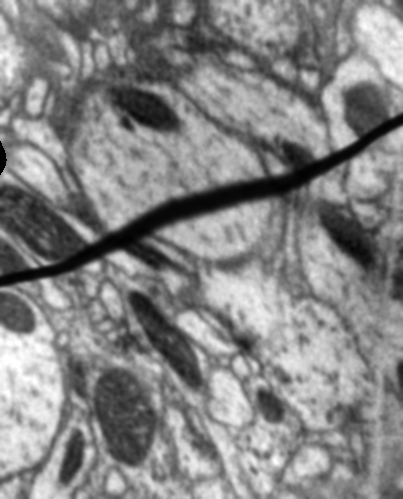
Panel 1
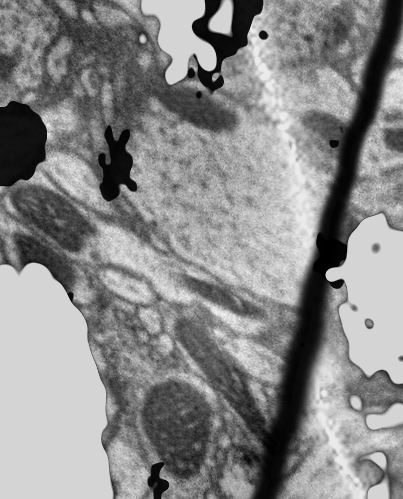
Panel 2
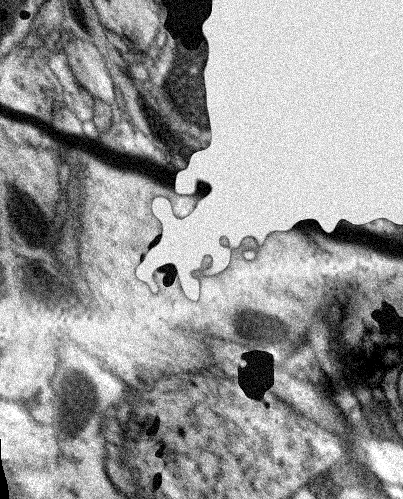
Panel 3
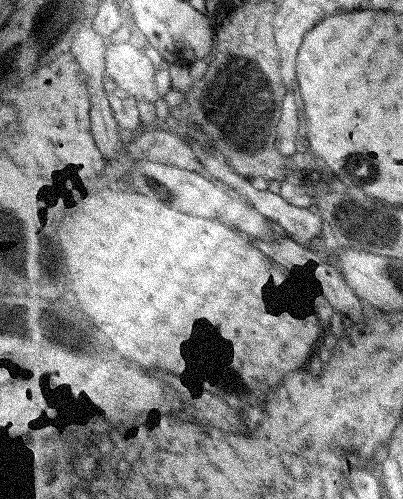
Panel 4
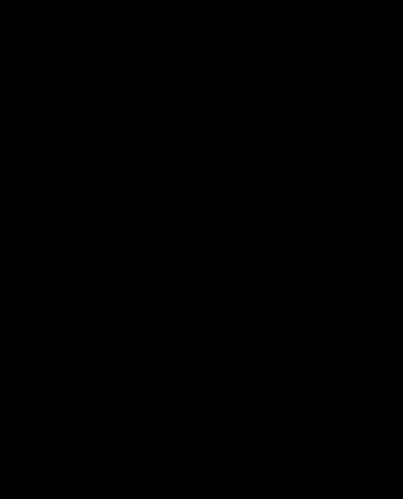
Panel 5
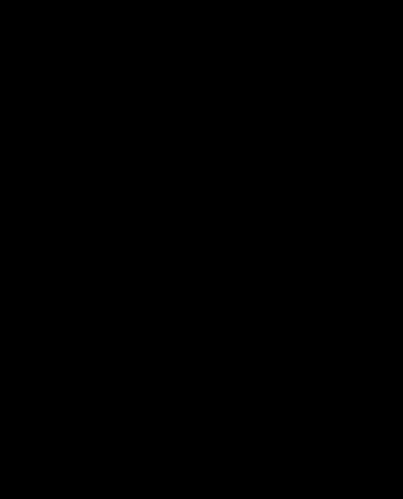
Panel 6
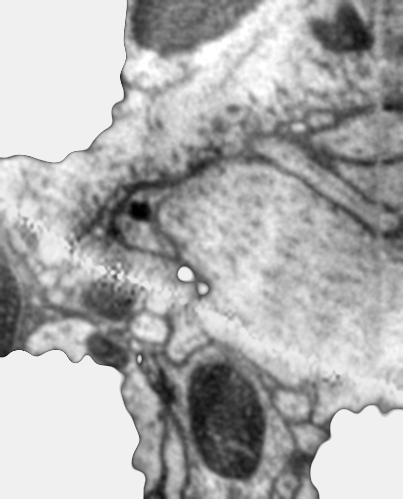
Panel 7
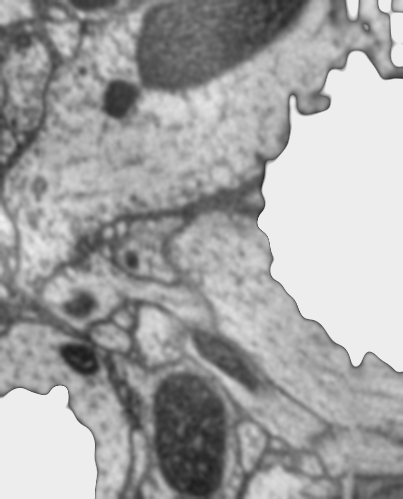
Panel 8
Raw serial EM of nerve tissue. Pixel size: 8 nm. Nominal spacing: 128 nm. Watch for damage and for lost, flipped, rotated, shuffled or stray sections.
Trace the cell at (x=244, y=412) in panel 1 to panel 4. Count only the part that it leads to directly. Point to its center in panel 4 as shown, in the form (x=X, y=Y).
(x=131, y=68)

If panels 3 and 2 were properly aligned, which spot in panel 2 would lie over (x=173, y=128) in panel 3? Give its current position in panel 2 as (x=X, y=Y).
(x=223, y=381)

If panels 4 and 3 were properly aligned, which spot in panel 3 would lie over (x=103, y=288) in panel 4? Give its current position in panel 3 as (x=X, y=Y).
(x=76, y=237)

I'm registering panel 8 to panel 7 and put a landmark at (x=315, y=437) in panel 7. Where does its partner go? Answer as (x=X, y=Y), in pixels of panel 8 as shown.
(x=266, y=458)

